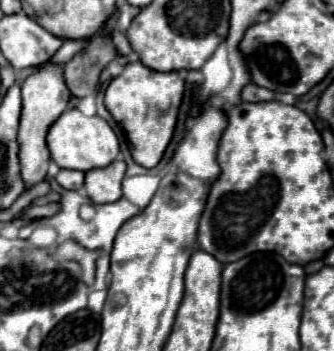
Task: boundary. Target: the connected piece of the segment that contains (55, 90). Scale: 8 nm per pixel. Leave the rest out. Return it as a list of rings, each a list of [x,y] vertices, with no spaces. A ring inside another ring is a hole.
[[[52,64],[40,66],[40,70],[32,76],[28,76],[22,84],[22,96],[24,96],[24,108],[20,114],[20,126],[18,126],[18,160],[20,160],[20,174],[24,188],[30,190],[34,184],[42,182],[46,178],[50,152],[46,148],[46,132],[56,122],[56,118],[66,110],[66,104],[70,100],[70,92],[64,84],[64,78],[60,70]]]

